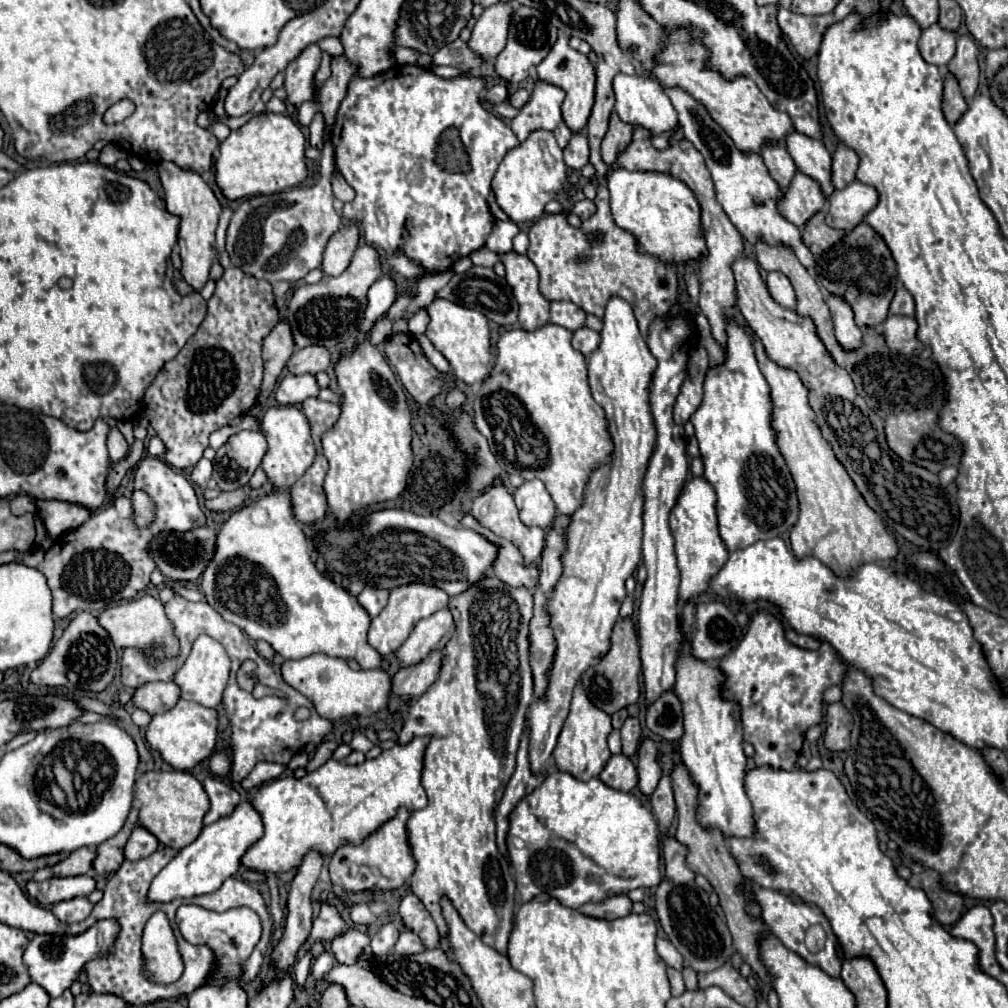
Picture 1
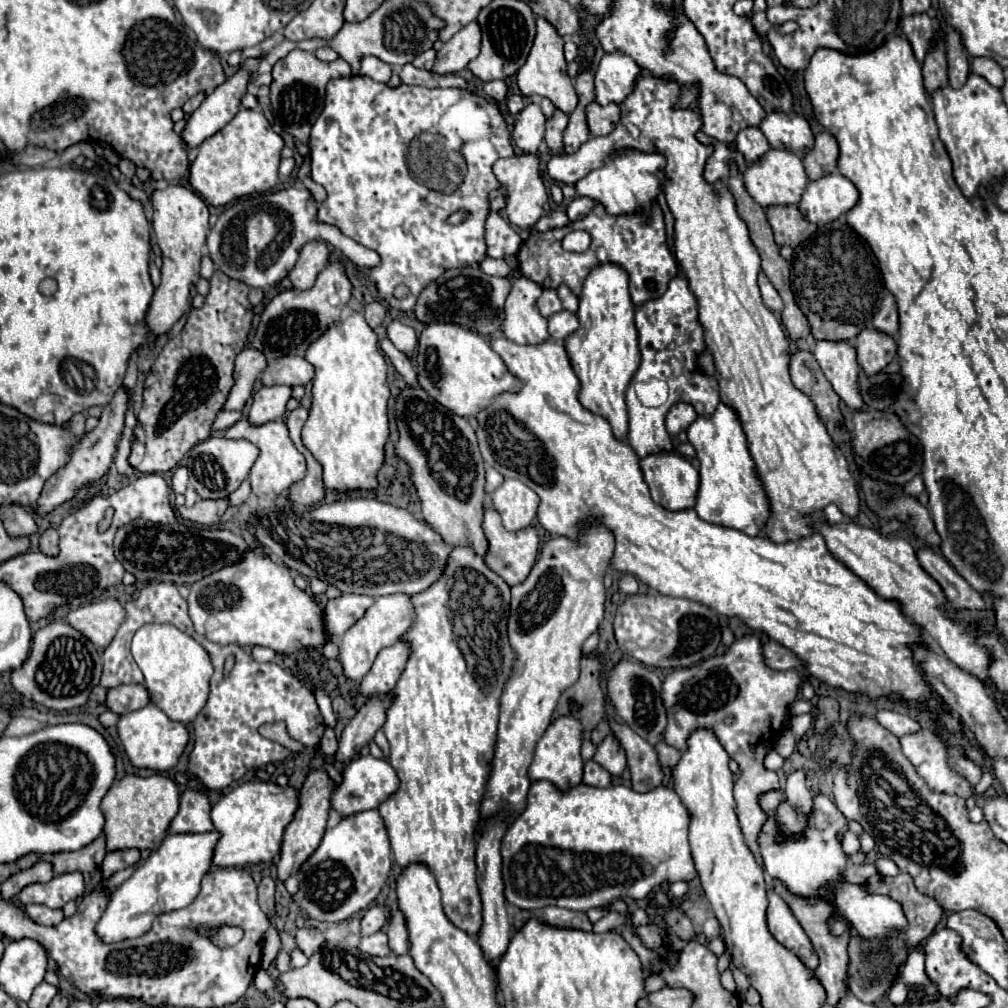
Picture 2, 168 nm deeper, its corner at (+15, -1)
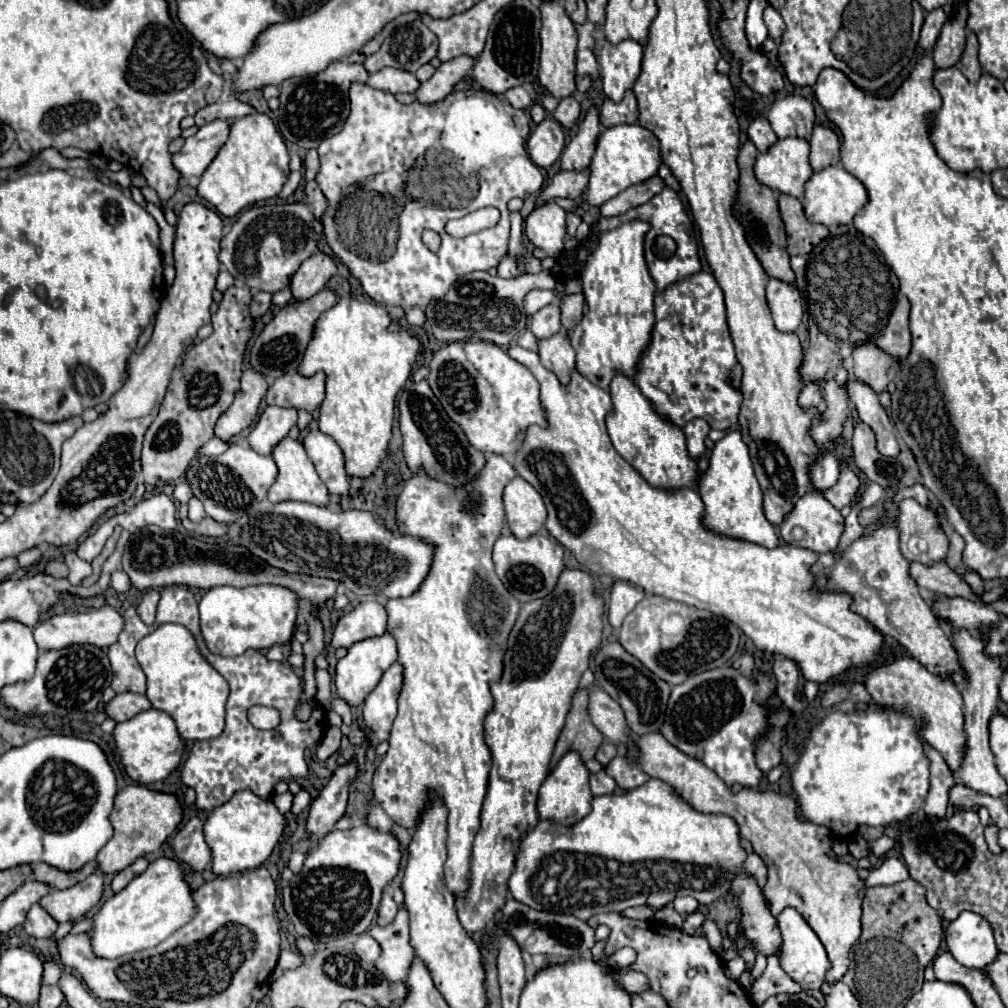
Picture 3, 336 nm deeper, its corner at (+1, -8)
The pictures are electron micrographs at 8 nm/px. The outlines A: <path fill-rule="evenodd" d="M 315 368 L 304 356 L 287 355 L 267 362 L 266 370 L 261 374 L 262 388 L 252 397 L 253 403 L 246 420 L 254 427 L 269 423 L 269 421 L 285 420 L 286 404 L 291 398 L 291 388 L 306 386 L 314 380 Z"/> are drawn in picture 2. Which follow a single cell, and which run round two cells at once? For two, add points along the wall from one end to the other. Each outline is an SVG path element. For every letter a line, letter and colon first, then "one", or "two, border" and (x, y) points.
A: two, border (263, 386), (286, 384), (291, 387)

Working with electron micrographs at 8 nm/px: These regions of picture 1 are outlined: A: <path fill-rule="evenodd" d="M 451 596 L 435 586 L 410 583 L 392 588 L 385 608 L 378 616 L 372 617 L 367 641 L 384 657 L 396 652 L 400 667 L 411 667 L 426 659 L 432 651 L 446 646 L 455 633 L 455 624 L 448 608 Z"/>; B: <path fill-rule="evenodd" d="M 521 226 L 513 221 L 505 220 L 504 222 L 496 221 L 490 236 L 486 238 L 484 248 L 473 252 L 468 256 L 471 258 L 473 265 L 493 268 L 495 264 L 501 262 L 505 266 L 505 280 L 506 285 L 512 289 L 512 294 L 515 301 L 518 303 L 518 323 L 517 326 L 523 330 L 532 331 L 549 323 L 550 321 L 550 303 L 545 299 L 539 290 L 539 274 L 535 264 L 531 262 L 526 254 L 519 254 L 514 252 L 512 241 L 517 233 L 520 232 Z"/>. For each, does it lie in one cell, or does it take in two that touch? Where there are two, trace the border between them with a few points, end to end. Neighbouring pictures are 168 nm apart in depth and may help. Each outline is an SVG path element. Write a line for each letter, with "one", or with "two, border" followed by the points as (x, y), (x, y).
A: two, border (447, 607), (442, 607), (423, 617), (409, 632), (396, 651)
B: two, border (484, 247), (500, 252), (511, 249)

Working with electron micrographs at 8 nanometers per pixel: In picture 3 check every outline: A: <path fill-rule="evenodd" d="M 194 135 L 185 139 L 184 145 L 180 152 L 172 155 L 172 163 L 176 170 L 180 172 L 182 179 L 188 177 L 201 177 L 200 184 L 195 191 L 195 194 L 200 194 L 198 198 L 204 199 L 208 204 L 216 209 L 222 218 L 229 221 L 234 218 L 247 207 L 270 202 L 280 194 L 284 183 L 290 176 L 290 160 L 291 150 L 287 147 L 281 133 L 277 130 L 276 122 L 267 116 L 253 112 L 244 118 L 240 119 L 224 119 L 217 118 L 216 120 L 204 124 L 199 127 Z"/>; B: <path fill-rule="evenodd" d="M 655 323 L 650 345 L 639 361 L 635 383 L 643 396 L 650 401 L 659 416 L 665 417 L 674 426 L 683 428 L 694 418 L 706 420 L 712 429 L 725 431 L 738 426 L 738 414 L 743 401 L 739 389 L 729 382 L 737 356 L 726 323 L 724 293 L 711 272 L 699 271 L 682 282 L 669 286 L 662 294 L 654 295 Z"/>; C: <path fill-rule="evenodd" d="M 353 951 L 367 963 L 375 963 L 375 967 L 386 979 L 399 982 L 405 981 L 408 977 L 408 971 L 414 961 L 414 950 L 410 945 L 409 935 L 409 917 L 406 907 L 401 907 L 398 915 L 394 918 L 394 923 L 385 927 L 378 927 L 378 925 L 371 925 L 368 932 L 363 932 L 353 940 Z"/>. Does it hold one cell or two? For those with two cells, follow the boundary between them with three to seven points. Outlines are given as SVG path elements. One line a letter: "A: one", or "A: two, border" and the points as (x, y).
A: two, border (231, 120), (227, 138), (209, 162), (201, 177)
B: one
C: two, border (368, 931), (381, 948), (381, 952), (375, 962)

